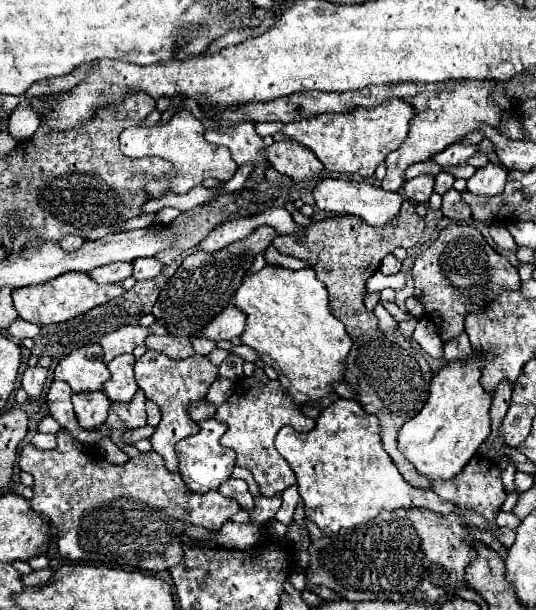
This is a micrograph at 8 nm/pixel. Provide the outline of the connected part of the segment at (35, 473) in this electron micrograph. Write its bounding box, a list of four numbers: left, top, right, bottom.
[18,428,240,571]

